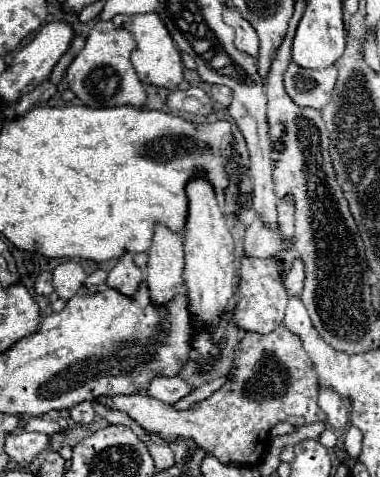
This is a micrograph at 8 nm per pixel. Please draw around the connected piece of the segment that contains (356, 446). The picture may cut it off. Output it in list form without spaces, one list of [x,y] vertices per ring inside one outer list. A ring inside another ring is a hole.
[[[349,427],[349,431],[345,433],[345,449],[347,449],[349,457],[359,457],[361,441],[363,441],[361,431],[357,427]]]

